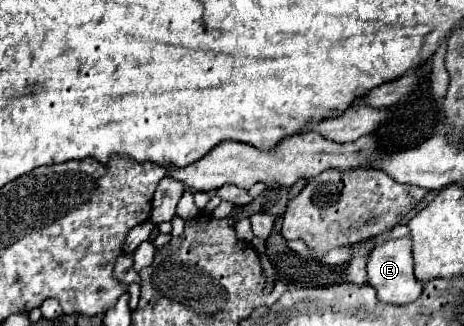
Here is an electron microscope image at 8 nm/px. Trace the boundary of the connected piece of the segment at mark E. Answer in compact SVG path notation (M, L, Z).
M397 238L389 240L379 248L373 248L369 262L367 262L367 274L369 284L377 290L379 300L389 304L409 304L415 302L415 298L421 296L423 284L413 274L413 256L411 256L411 238Z

